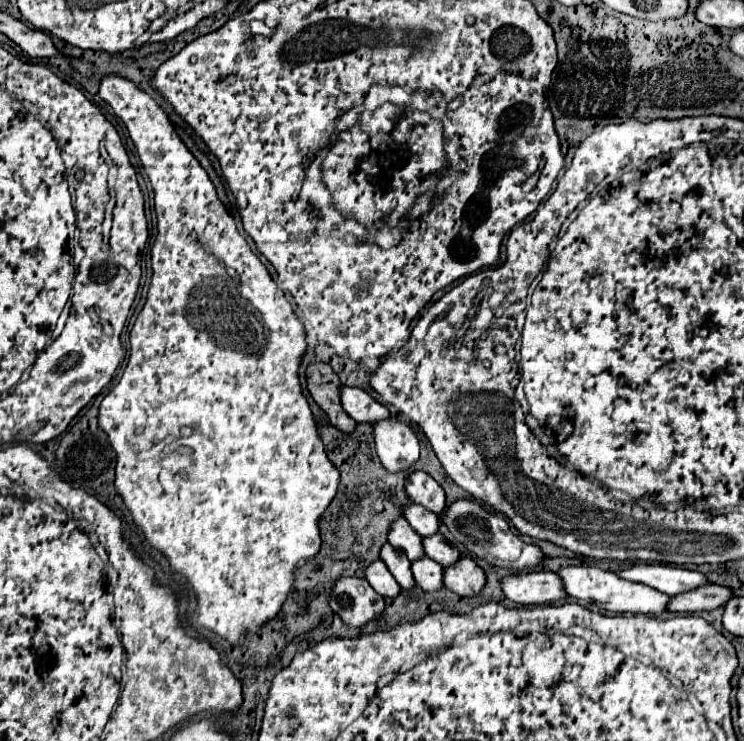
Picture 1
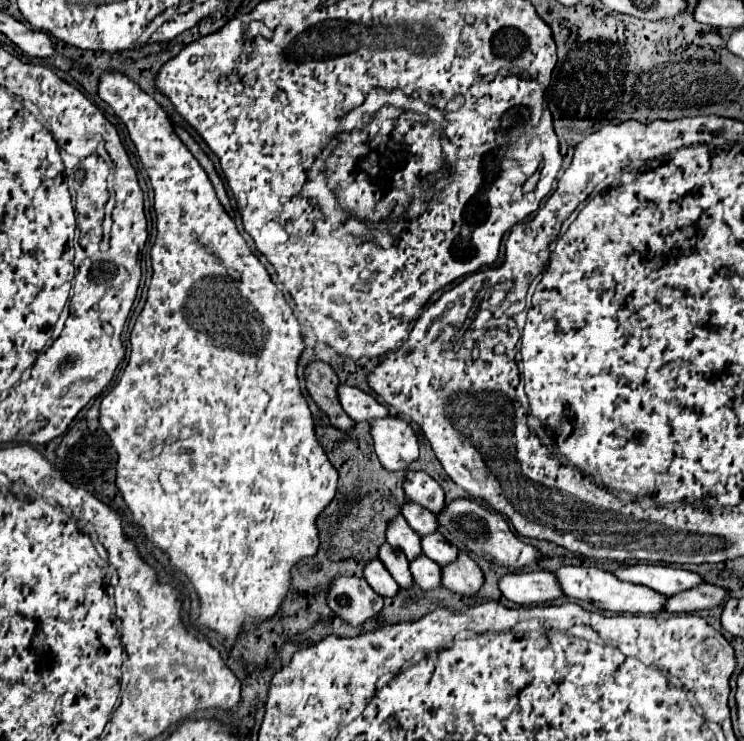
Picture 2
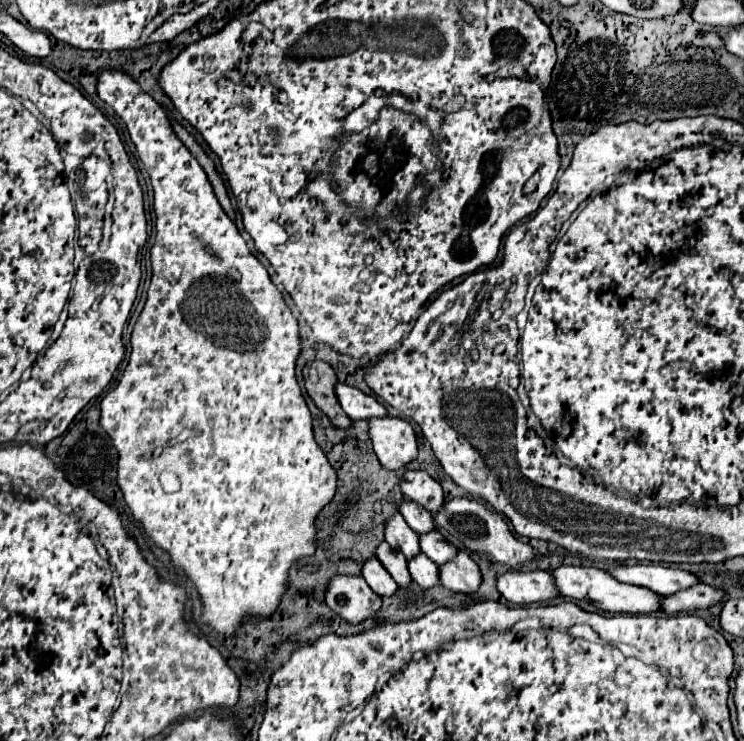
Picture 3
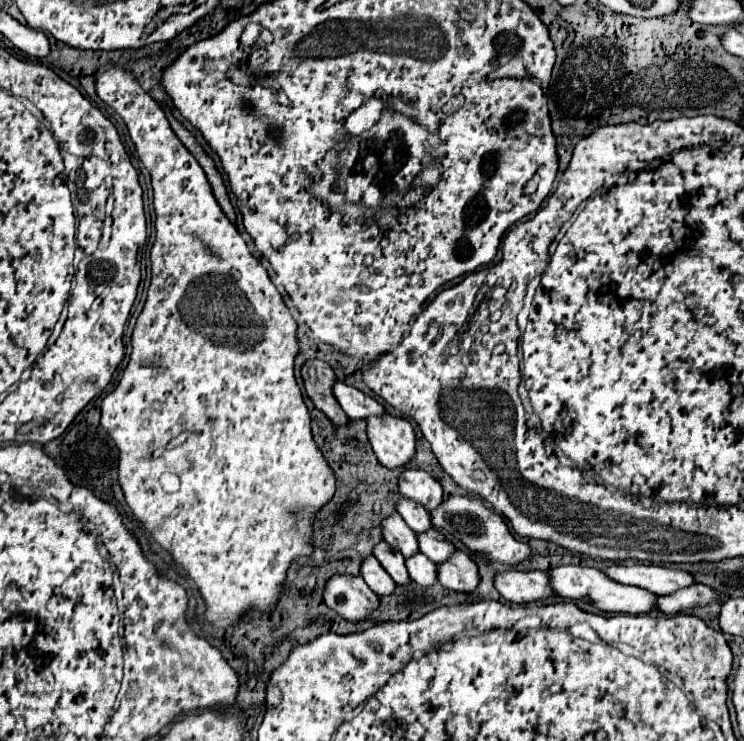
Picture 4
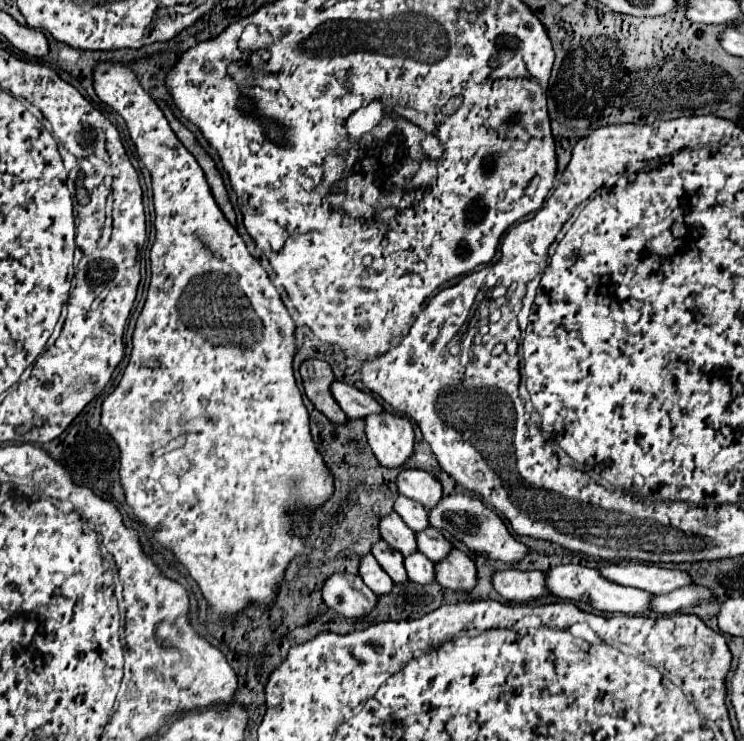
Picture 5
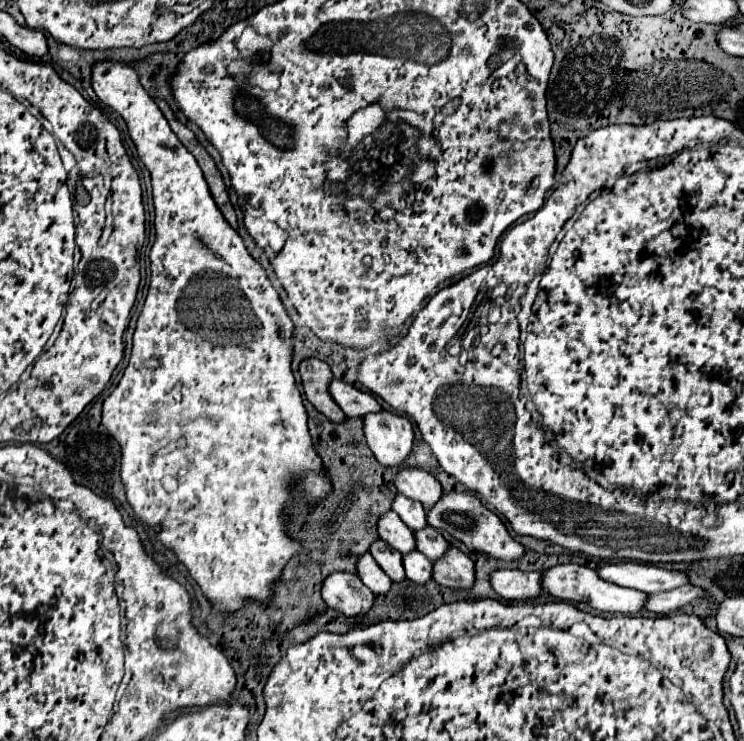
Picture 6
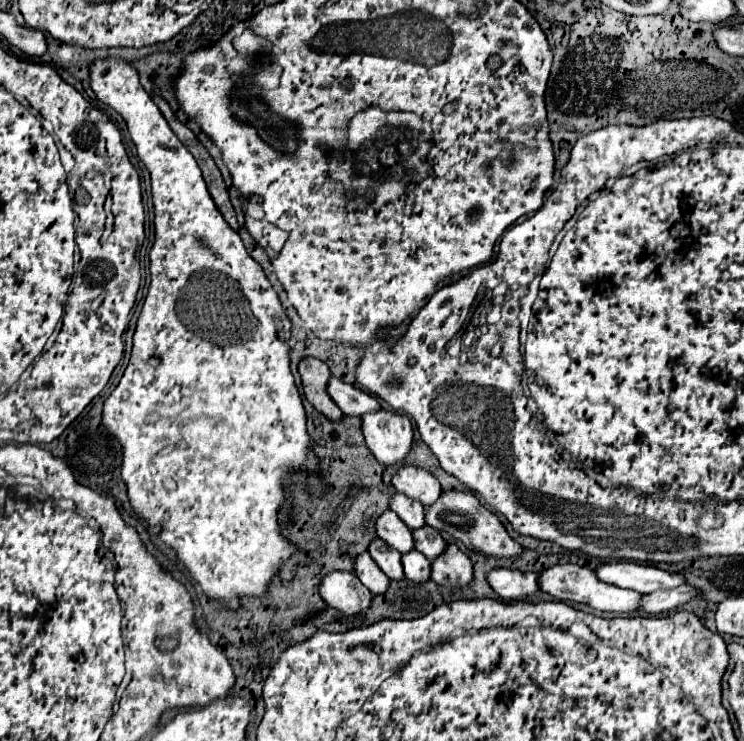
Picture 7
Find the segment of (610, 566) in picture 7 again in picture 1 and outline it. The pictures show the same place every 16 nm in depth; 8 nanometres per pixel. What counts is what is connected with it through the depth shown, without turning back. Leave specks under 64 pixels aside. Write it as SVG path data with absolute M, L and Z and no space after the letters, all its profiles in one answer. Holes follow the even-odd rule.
M634 564L626 570L616 570L616 574L628 580L644 582L660 592L668 592L670 596L692 592L700 586L710 584L706 574L670 564Z

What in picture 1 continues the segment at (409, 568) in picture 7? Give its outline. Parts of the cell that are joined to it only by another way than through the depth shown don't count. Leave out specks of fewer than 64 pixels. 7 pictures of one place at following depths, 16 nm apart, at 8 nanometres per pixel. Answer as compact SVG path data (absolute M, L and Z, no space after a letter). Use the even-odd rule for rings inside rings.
M424 558L424 560L412 562L412 574L416 584L424 588L424 592L436 592L444 588L444 568L434 560Z

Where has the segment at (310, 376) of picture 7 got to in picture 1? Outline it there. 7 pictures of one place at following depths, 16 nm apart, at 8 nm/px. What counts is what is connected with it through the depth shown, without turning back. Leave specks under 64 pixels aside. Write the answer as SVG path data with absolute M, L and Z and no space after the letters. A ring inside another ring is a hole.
M324 362L310 364L306 370L306 376L308 376L308 390L312 398L328 414L330 422L340 432L354 432L356 420L352 420L348 412L342 408L342 402L340 402L342 382L338 374L330 368L330 364L324 364Z

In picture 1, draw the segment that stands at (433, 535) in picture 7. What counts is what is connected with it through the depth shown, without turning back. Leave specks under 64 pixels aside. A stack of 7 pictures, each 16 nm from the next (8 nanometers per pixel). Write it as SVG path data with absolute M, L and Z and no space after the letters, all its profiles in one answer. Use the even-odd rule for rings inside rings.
M442 534L430 536L428 540L422 540L422 544L424 544L426 556L432 558L432 560L436 560L442 566L456 564L460 560L460 556L462 556L462 552L452 542L448 542Z

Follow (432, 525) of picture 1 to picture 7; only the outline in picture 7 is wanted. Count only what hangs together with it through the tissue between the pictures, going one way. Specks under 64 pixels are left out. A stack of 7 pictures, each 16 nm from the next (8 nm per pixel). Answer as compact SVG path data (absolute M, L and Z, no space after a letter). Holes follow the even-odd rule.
M398 492L398 496L392 498L390 510L394 510L394 512L400 516L400 520L402 520L410 530L418 530L418 528L424 528L424 526L426 526L424 510L422 510L422 504L420 504L418 500L406 498L404 494Z

